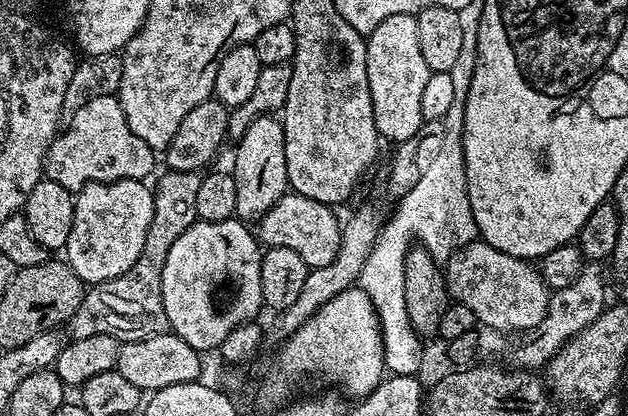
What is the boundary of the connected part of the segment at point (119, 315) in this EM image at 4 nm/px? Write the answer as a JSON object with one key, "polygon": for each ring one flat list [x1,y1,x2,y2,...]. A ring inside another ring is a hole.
{"polygon":[[167,170,164,173,164,176,156,184,153,184,153,222,149,226,149,234,145,238,143,253,137,258,137,262,133,262,130,272,121,274,117,278,109,278,84,291,81,306,77,306,77,310,65,325,71,340,93,338,93,334,109,334,116,336,121,342,126,342,168,331,169,318,165,314,165,302,161,294,161,274,165,270,165,258,169,258,169,250,173,247,173,242,177,242,177,238,181,238,181,234,185,234,185,230,189,230,189,226,196,223,197,189,201,187,203,176,199,172]]}

